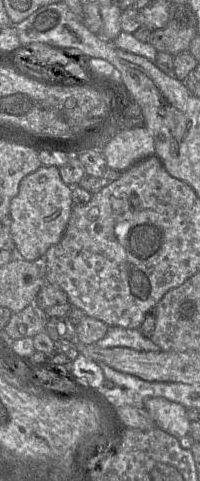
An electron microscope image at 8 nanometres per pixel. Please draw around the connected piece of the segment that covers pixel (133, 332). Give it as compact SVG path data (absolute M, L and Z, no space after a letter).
M109 326L106 335L95 343L99 348L126 347L137 351L160 352L161 349L139 329Z

